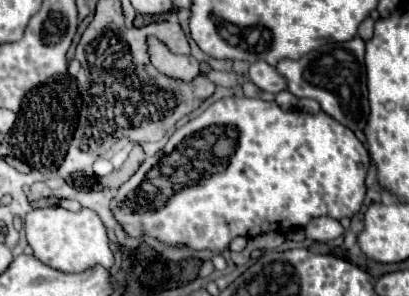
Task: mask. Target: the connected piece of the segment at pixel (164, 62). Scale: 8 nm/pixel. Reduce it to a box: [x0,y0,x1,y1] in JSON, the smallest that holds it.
[147,37,199,81]

